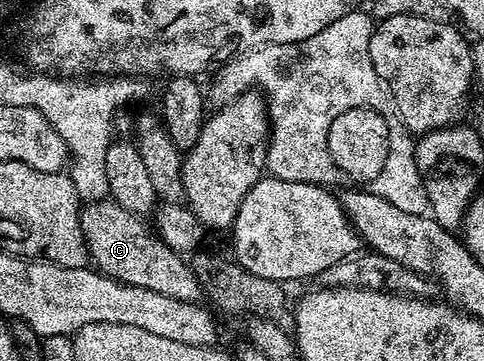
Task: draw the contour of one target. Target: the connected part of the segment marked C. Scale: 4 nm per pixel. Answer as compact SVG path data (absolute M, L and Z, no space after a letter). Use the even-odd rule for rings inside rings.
M110 199L84 204L79 210L79 222L90 264L126 285L145 287L169 295L169 299L198 302L201 290L190 264L139 221L142 220L136 214Z

